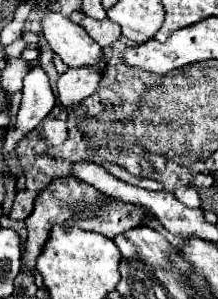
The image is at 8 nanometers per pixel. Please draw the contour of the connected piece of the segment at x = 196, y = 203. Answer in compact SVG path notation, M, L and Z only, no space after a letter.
M194 187L176 189L176 191L174 191L174 197L176 197L180 203L184 203L186 207L192 207L192 209L200 207L200 199L198 199L198 193L196 193Z

